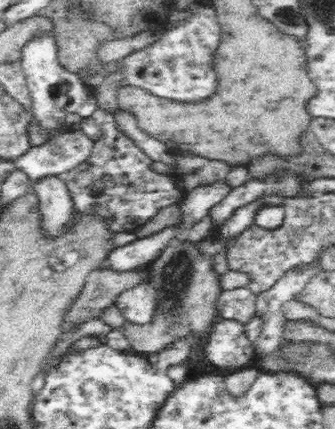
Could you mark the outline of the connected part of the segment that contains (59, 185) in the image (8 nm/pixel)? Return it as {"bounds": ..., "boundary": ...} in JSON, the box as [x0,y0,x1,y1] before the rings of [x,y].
{"bounds":[32,176,79,239],"boundary":[[[58,176],[42,179],[32,186],[32,190],[38,198],[37,215],[41,219],[41,233],[45,239],[59,239],[74,230],[79,216],[75,214],[67,186]]]}

